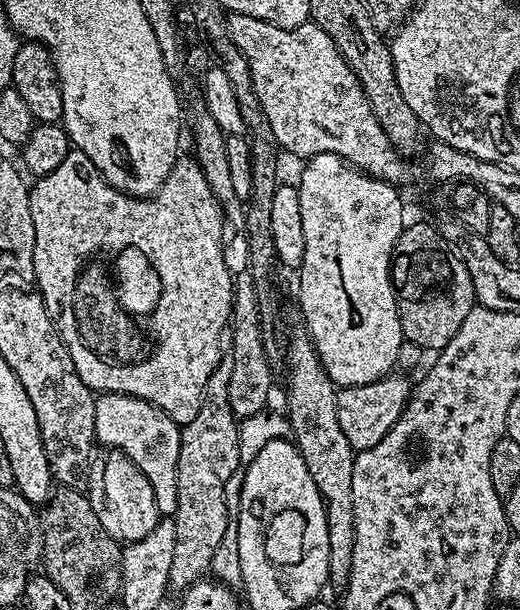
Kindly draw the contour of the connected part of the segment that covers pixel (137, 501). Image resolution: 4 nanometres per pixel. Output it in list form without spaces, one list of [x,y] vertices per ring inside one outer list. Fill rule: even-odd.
[[[105,447],[94,452],[89,462],[87,496],[99,523],[103,523],[103,531],[107,531],[107,535],[111,535],[118,543],[143,539],[143,535],[147,535],[157,526],[159,514],[155,503],[155,491],[151,491],[151,483],[147,483],[147,475],[143,475],[143,471],[139,471],[139,467],[135,467],[135,463],[131,463],[131,459],[127,459],[127,455],[123,455],[117,449]]]

